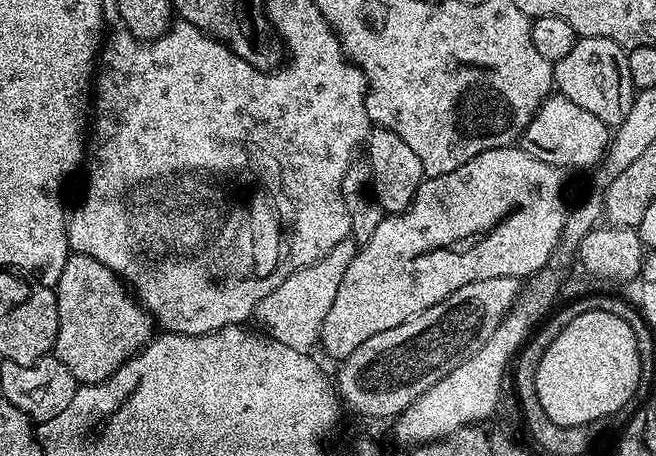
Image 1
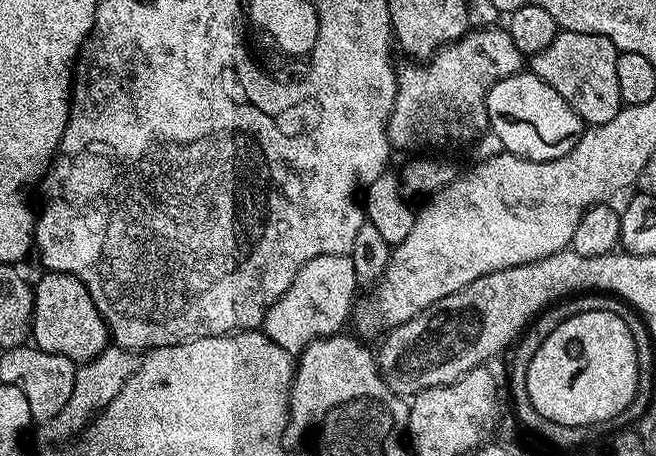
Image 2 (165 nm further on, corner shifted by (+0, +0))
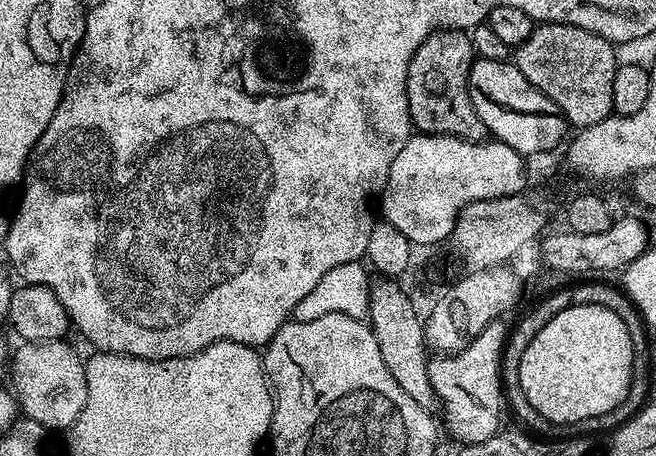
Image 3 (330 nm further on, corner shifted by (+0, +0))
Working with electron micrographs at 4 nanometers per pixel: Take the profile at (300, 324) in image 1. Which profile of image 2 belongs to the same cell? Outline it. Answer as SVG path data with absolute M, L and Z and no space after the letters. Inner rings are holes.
M351 255L319 256L310 258L302 270L290 282L290 290L270 306L262 325L264 335L269 336L282 350L299 354L310 342L323 336L335 336L344 323L349 323L358 299L358 285Z

